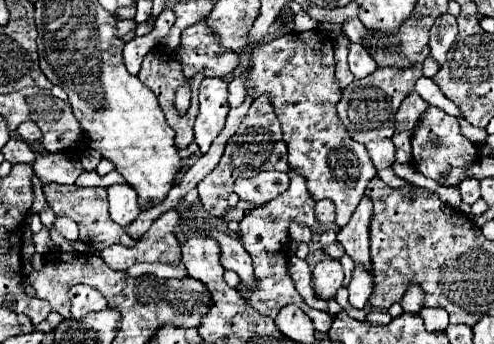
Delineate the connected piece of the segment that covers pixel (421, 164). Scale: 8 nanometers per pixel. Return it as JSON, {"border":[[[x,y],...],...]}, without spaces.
{"border":[[[429,107],[417,127],[413,129],[411,135],[411,147],[413,147],[413,165],[417,167],[417,171],[421,171],[425,177],[435,179],[435,181],[443,181],[443,173],[449,167],[467,167],[477,159],[477,147],[459,133],[457,129],[457,119],[447,115],[445,111],[437,109],[437,107]]]}

